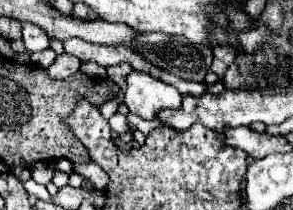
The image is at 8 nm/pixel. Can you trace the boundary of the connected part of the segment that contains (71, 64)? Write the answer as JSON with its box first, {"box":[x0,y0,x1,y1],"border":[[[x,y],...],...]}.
{"box":[48,53,82,79],"border":[[[62,53],[62,55],[58,55],[56,61],[48,67],[48,75],[50,75],[52,79],[66,79],[66,77],[78,73],[78,71],[80,71],[80,65],[82,65],[82,61],[80,61],[78,57],[72,57],[72,55]]]}

